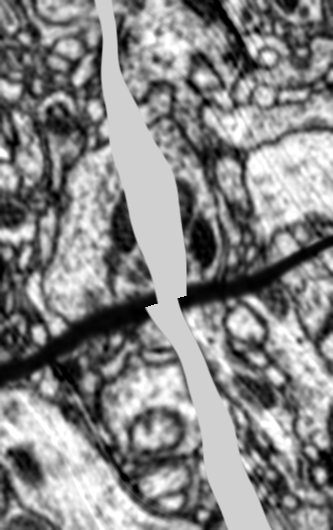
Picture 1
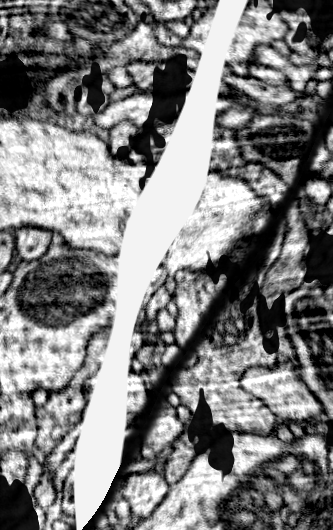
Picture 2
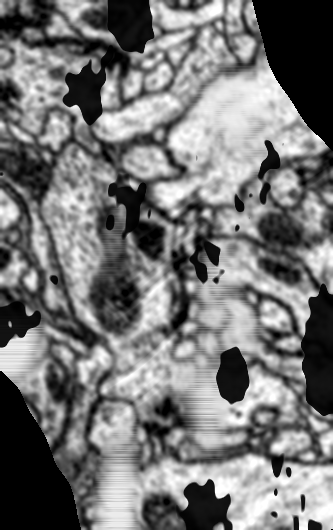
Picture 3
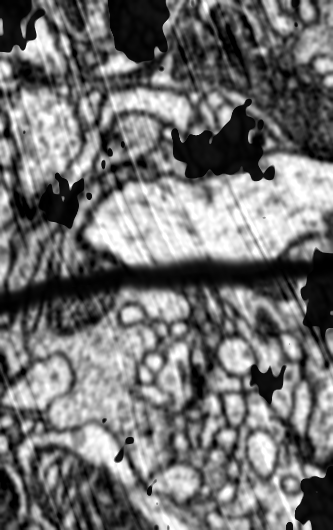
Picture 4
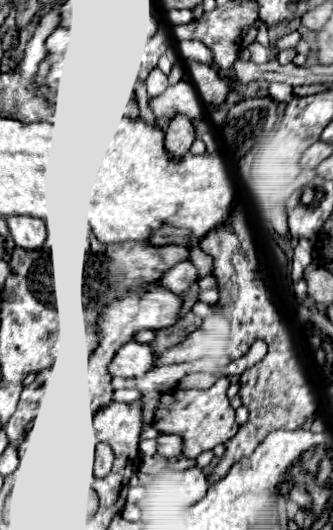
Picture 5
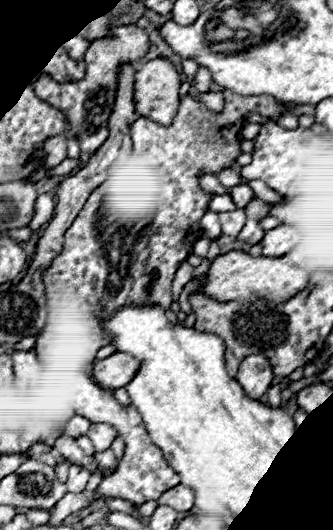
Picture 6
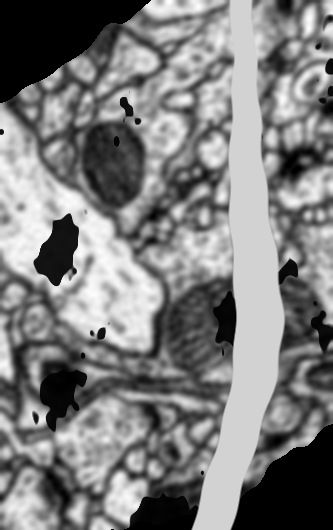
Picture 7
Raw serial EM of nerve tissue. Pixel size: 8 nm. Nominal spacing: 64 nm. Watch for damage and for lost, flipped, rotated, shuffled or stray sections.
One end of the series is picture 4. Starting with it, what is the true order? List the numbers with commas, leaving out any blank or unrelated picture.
4, 7, 2, 5, 6, 3, 1

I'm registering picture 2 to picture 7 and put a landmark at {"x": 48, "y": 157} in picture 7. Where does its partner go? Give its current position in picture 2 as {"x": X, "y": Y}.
{"x": 28, "y": 226}

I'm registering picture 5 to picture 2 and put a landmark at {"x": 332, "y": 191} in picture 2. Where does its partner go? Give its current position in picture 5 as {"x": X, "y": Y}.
{"x": 292, "y": 208}

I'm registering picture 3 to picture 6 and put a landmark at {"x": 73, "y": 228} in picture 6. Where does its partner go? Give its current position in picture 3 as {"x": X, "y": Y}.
{"x": 62, "y": 267}

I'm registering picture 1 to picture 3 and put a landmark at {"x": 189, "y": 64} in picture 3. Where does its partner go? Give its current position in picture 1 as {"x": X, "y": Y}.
{"x": 287, "y": 106}

